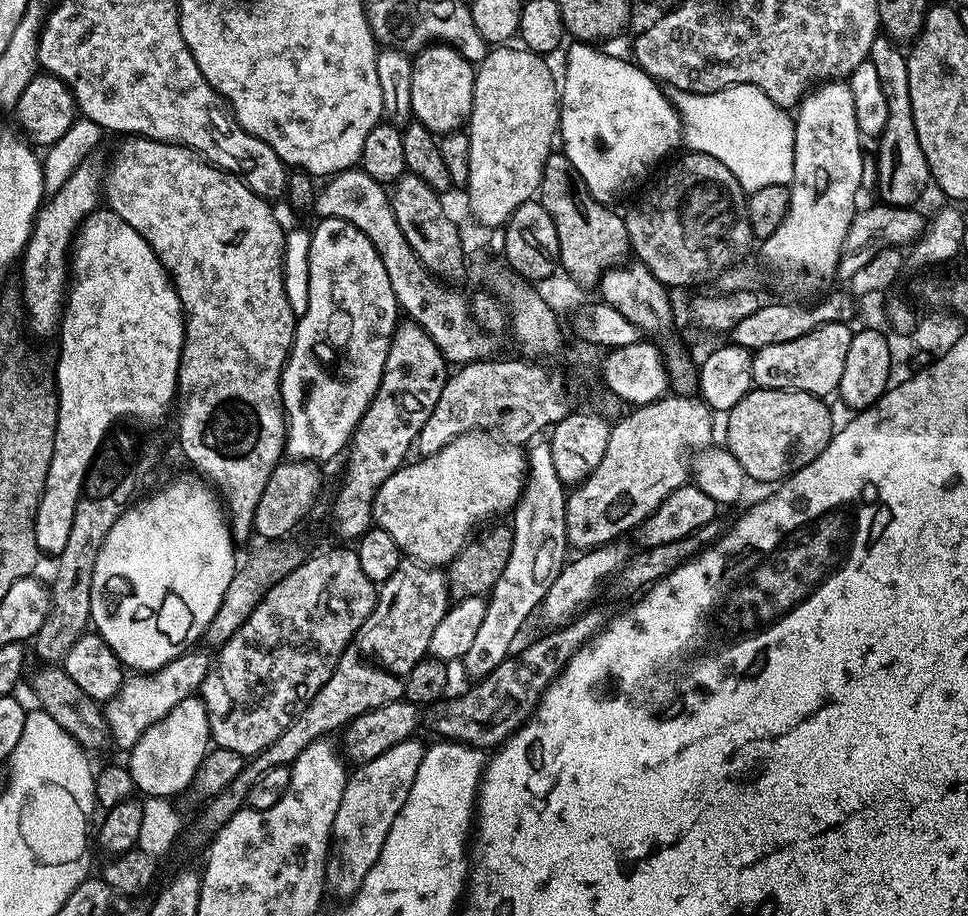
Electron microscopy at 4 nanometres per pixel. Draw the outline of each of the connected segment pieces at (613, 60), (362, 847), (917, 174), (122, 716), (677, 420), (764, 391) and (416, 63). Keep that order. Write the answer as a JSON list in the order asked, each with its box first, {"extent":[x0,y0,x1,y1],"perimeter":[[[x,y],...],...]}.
[{"extent":[558,42,682,205],"perimeter":[[[572,42],[569,43],[568,57],[564,60],[564,80],[562,76],[562,87],[559,89],[558,95],[560,97],[560,127],[558,129],[558,140],[562,145],[564,155],[570,158],[570,162],[574,166],[574,170],[578,170],[578,174],[582,178],[582,182],[586,182],[586,190],[598,202],[611,205],[612,200],[616,200],[620,196],[620,191],[627,186],[631,180],[636,180],[644,171],[647,170],[651,164],[659,162],[663,156],[668,156],[676,147],[681,147],[682,133],[680,131],[680,116],[676,113],[675,106],[672,105],[671,99],[664,96],[665,89],[661,87],[657,81],[653,80],[651,76],[647,76],[642,69],[639,68],[631,59],[623,60],[620,56],[611,56],[608,52],[599,52],[599,47],[593,46],[588,42]]]},{"extent":[326,738,426,894],"perimeter":[[[409,738],[398,742],[398,746],[390,746],[386,754],[378,754],[378,758],[359,765],[356,773],[353,771],[349,775],[338,814],[334,816],[330,867],[326,877],[327,883],[331,887],[333,884],[338,891],[347,894],[359,892],[366,874],[370,874],[374,862],[378,862],[386,834],[390,834],[390,826],[394,826],[394,818],[398,818],[410,794],[410,786],[414,786],[418,766],[422,766],[426,744],[416,739]]]},{"extent":[868,35,929,208],"perimeter":[[[877,35],[875,42],[870,46],[868,59],[874,62],[878,70],[878,78],[882,81],[882,91],[886,94],[886,126],[878,138],[880,149],[876,152],[876,188],[880,191],[879,199],[886,204],[893,204],[895,208],[910,208],[917,202],[916,199],[924,192],[924,187],[929,187],[928,163],[926,154],[922,154],[922,146],[918,146],[918,130],[914,130],[914,114],[910,106],[910,78],[908,77],[908,57],[887,36]]]},{"extent":[103,651,210,750],"perimeter":[[[196,651],[182,653],[156,672],[132,674],[125,679],[118,694],[114,694],[114,698],[103,705],[104,720],[108,724],[108,735],[113,745],[116,743],[123,750],[131,750],[138,738],[142,738],[142,734],[154,726],[154,722],[166,718],[166,714],[170,714],[178,702],[199,693],[210,667],[210,656],[207,656],[207,651]]]},{"extent":[566,394,714,549],"perimeter":[[[665,394],[652,404],[633,407],[629,416],[615,421],[610,430],[610,442],[606,442],[606,454],[602,454],[602,462],[598,462],[598,470],[590,474],[582,483],[575,485],[567,493],[566,530],[568,542],[573,549],[594,549],[600,545],[619,541],[623,532],[631,533],[674,490],[684,487],[690,480],[690,464],[684,461],[688,448],[699,449],[708,446],[712,440],[712,419],[714,413],[703,400],[696,396],[678,396]]]},{"extent":[726,388,834,484],"perimeter":[[[757,388],[742,398],[726,413],[728,420],[728,441],[726,447],[738,460],[745,476],[749,481],[757,480],[760,484],[772,484],[783,482],[789,476],[793,476],[802,466],[814,462],[822,450],[832,441],[834,423],[832,424],[832,412],[827,408],[825,401],[814,394],[796,392],[793,388]]]},{"extent":[410,46,476,134],"perimeter":[[[425,46],[415,53],[412,69],[414,70],[414,82],[410,89],[410,102],[413,117],[433,134],[463,129],[472,115],[472,99],[476,81],[476,68],[473,64],[451,46]]]}]

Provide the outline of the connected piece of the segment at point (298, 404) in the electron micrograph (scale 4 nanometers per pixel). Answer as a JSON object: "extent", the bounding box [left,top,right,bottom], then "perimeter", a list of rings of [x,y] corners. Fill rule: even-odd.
{"extent":[280,216,398,462],"perimeter":[[[325,216],[317,219],[315,222],[317,223],[316,228],[313,227],[311,229],[312,241],[310,242],[310,254],[308,255],[308,265],[310,266],[310,302],[306,306],[306,310],[297,319],[296,336],[292,340],[292,351],[288,354],[288,360],[284,364],[284,372],[280,376],[280,400],[284,404],[284,415],[288,425],[286,452],[291,459],[305,460],[308,462],[332,460],[340,451],[341,455],[349,447],[352,435],[362,418],[362,414],[366,414],[366,410],[370,406],[370,402],[382,382],[382,374],[386,366],[386,354],[390,350],[392,337],[352,336],[352,324],[398,323],[398,305],[394,298],[394,286],[390,286],[390,278],[386,274],[386,266],[382,266],[382,258],[378,254],[378,250],[374,250],[370,238],[366,238],[366,234],[362,234],[362,230],[358,230],[358,226],[354,226],[342,218]],[[312,444],[316,444],[316,448],[320,448],[320,452],[312,452]]]}

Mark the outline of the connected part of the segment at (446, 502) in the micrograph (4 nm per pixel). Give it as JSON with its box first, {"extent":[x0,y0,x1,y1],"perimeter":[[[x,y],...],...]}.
{"extent":[372,431,526,566],"perimeter":[[[479,431],[456,436],[434,454],[405,463],[382,482],[374,498],[372,519],[375,527],[386,530],[398,542],[409,561],[427,566],[451,564],[481,525],[503,517],[500,516],[503,512],[511,513],[520,502],[526,477],[525,461],[484,456],[488,452],[484,436],[487,435]]]}

